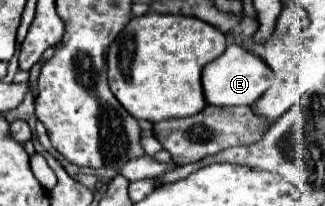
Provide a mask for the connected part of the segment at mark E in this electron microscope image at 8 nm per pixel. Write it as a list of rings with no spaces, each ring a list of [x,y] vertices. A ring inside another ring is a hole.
[[[229,43],[227,51],[217,57],[215,61],[207,63],[203,67],[201,83],[203,83],[203,95],[209,105],[225,107],[225,105],[251,105],[257,97],[261,97],[269,85],[271,85],[273,73],[271,69],[253,53],[243,49],[237,43]]]

